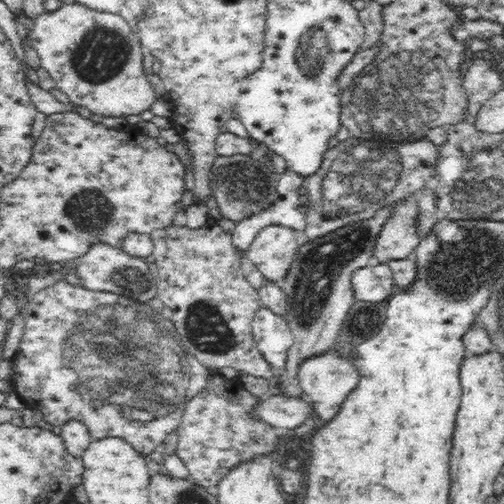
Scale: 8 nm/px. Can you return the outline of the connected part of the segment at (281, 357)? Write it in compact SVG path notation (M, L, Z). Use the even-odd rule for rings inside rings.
M262 307L256 311L252 331L253 340L264 360L276 374L282 372L286 367L288 350L294 342L285 317Z

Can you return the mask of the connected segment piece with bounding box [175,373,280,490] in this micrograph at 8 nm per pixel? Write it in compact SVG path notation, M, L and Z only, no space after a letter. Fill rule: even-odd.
M212 373L207 378L206 388L200 389L185 404L176 432L175 452L184 461L191 481L214 490L222 477L240 462L252 460L260 454L272 454L280 441L276 428L250 415L259 399L238 380Z

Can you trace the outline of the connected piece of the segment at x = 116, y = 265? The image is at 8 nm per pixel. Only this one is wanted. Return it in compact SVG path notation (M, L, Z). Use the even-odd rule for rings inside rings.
M104 242L96 243L90 247L86 254L78 258L75 273L80 277L81 286L96 292L112 292L124 294L124 288L116 284L116 274L122 270L136 270L148 272L149 264L144 258L128 254L121 247L114 247Z

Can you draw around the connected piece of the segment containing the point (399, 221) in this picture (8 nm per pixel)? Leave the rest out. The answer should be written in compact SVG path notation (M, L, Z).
M417 194L394 203L392 216L384 222L374 249L374 263L402 260L410 256L421 241L417 227Z

